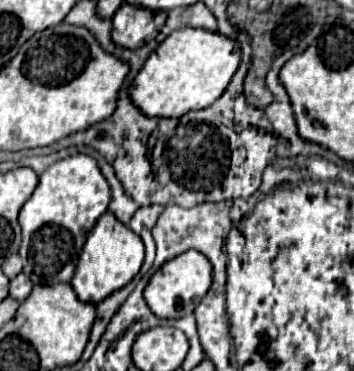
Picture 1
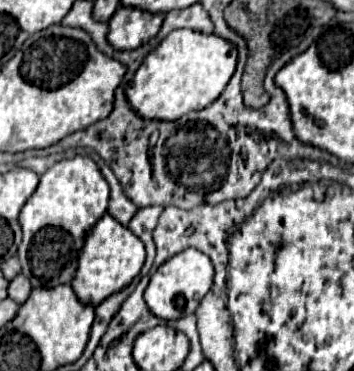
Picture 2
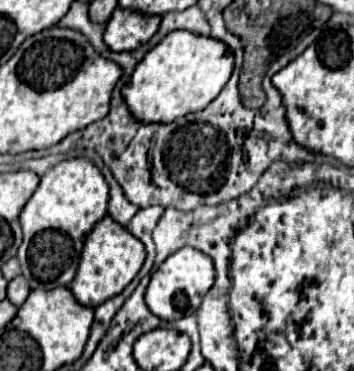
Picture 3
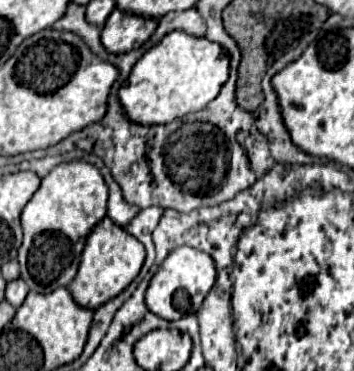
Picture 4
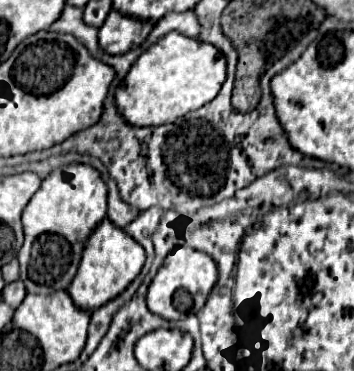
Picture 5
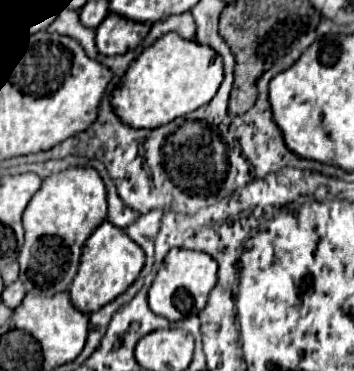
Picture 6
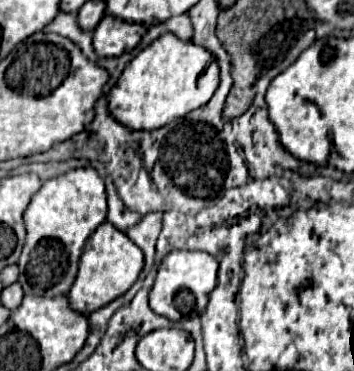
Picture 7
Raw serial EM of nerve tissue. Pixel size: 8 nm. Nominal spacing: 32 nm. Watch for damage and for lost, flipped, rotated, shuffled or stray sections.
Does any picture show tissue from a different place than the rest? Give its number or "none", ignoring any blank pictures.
none

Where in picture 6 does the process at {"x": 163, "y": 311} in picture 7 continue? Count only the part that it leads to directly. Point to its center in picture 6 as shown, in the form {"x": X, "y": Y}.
{"x": 182, "y": 286}

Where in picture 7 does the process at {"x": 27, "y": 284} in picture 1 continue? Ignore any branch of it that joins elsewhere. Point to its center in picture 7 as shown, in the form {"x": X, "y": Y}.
{"x": 12, "y": 297}

